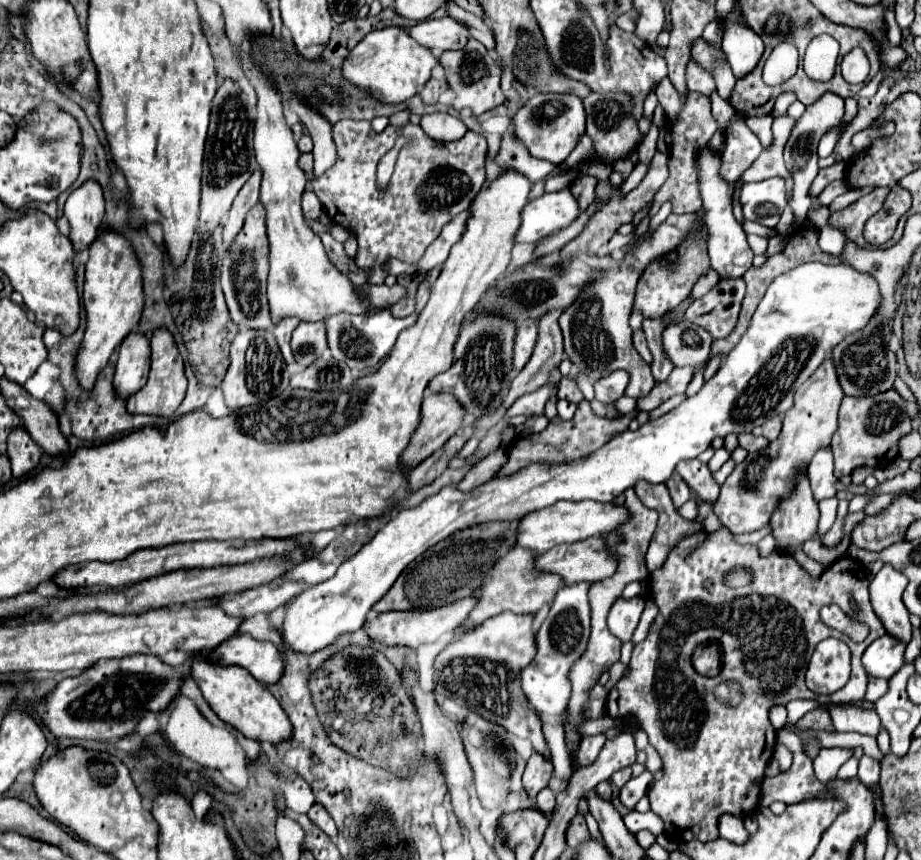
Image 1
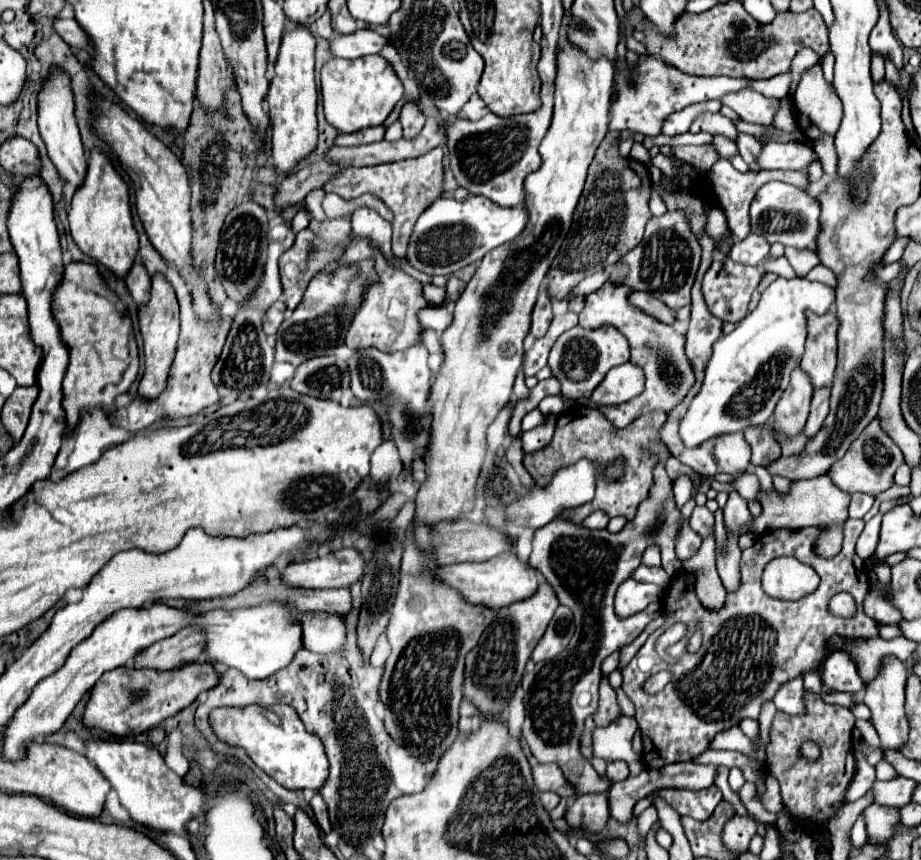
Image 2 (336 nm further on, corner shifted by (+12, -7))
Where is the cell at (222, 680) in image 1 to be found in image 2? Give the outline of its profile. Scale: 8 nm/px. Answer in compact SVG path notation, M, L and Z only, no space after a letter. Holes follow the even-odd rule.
M278 704L270 708L260 708L260 706L216 708L212 710L210 720L220 740L232 746L242 746L248 752L248 756L284 788L288 790L310 788L318 792L326 782L330 766L324 752L324 744L316 734L304 728L302 720L298 718L292 706ZM270 712L274 712L280 722L272 722Z

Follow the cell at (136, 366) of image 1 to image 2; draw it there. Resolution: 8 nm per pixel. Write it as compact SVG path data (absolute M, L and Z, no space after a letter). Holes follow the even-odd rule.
M140 258L134 262L130 272L126 274L126 286L136 304L144 304L150 298L150 276L144 264L140 262Z

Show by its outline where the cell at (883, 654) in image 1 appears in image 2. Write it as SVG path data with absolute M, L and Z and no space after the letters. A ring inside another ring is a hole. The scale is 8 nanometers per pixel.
M832 652L826 658L826 664L822 664L820 678L822 678L822 686L828 690L856 694L864 688L864 682L856 670L856 664L850 660L846 652Z

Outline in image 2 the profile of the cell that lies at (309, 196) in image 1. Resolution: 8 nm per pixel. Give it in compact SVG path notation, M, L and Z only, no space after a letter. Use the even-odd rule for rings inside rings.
M310 226L296 234L294 246L280 256L280 278L288 310L294 310L300 304L312 276L338 256L340 246L326 246Z

